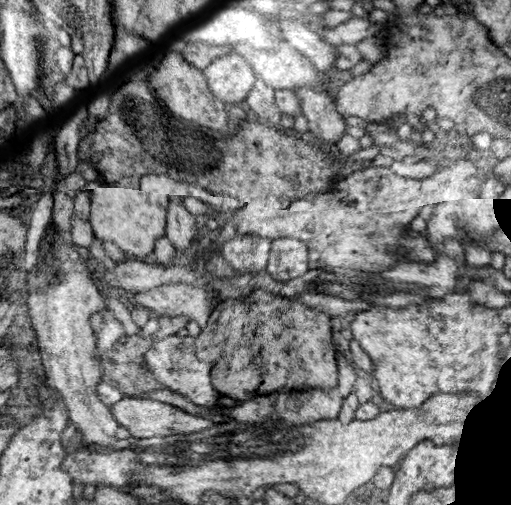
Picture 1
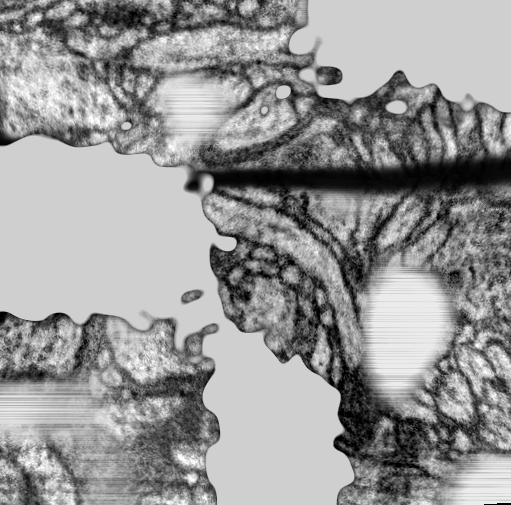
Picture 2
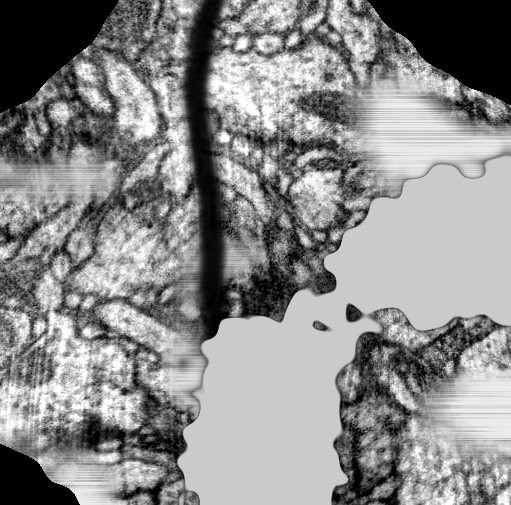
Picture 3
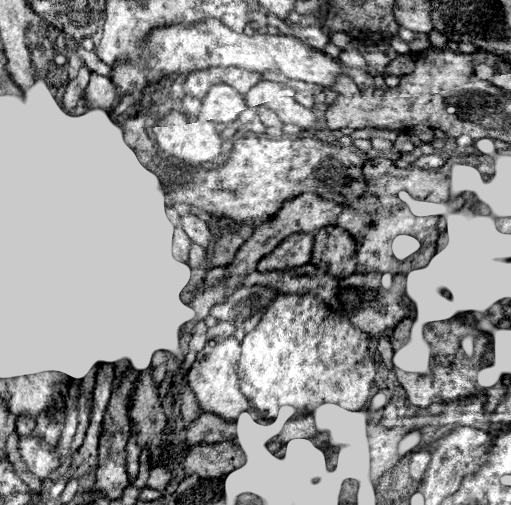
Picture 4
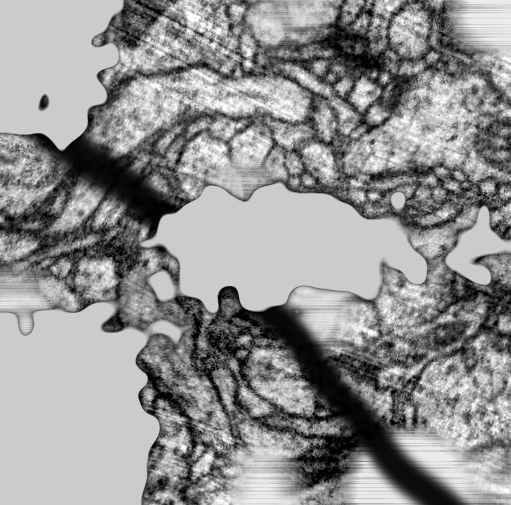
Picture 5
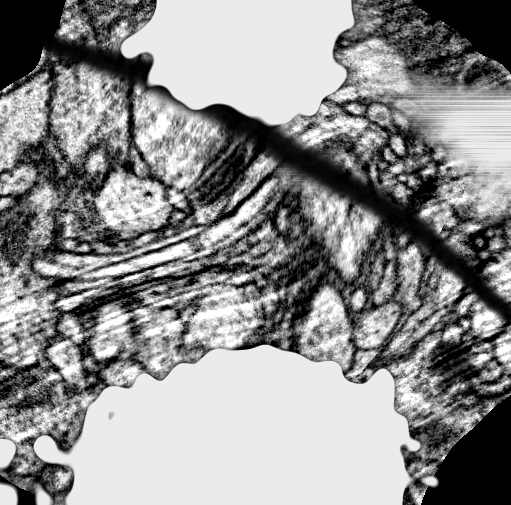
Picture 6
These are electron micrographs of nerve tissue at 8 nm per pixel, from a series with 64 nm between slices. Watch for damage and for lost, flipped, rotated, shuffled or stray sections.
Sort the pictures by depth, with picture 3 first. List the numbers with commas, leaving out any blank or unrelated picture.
3, 6, 2, 4, 5, 1

